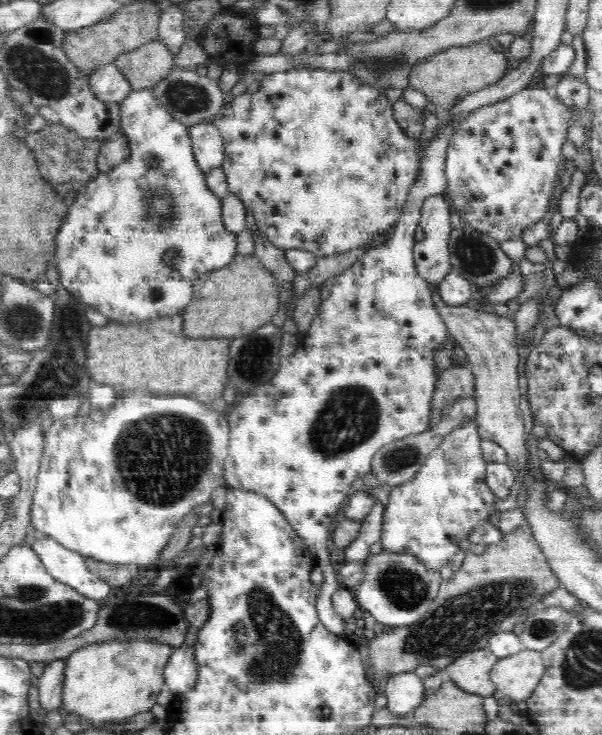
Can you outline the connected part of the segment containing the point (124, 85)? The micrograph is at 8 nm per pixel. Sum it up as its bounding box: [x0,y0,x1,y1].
[89,63,133,103]

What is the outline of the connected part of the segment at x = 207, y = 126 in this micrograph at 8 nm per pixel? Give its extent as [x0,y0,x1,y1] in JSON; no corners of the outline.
[189,122,223,173]

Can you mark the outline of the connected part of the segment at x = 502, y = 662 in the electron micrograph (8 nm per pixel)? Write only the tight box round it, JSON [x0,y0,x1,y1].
[489,649,546,703]

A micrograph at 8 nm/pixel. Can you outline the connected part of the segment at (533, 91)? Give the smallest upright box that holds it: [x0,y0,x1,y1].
[445,88,574,242]

